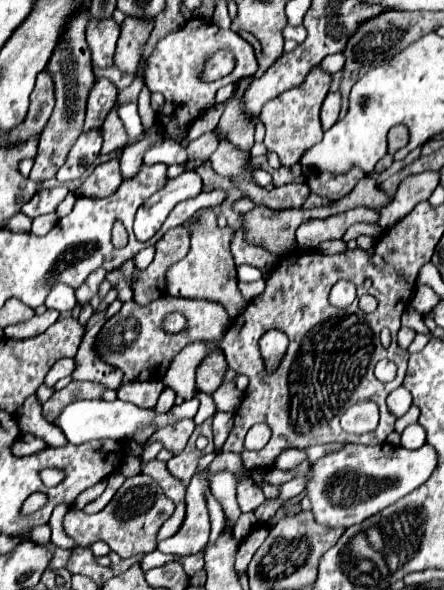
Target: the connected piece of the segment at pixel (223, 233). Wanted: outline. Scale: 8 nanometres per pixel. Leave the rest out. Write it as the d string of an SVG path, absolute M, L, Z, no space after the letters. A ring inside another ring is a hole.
M205 210L195 222L187 222L191 248L185 258L173 264L166 273L166 293L174 297L203 298L221 302L231 316L238 316L248 305L237 288L237 270L231 256L231 238L237 232L231 226L217 226L213 210Z

